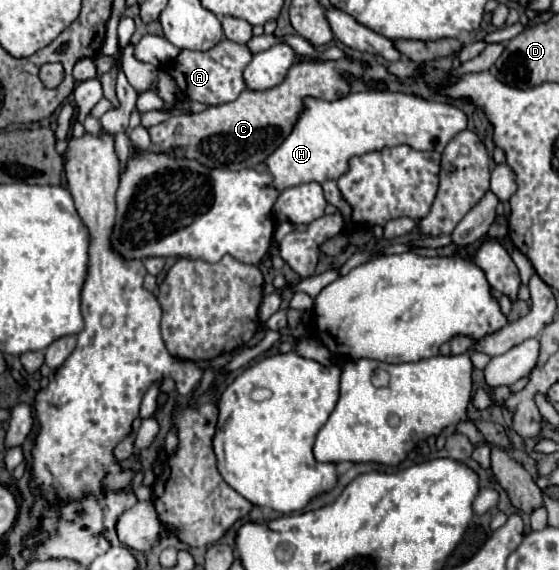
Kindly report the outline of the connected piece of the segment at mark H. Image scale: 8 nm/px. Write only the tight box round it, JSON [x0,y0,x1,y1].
[267,91,467,189]

